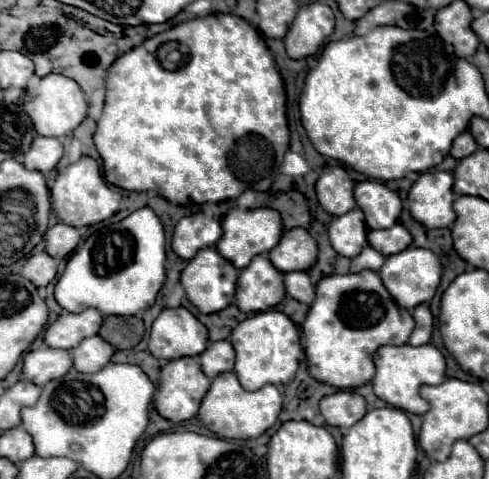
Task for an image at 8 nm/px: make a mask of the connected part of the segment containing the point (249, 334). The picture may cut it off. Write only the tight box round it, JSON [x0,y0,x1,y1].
[230,310,304,392]

